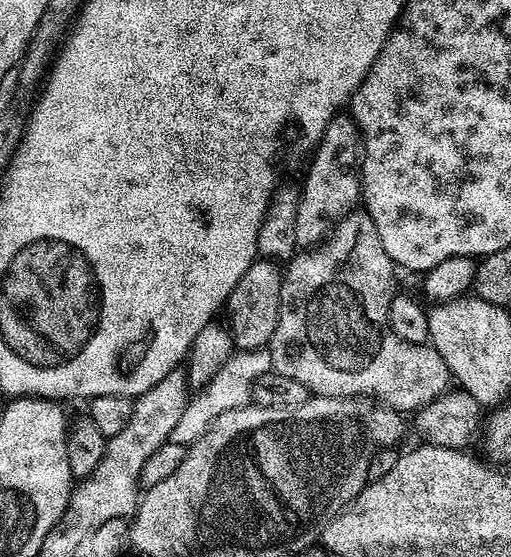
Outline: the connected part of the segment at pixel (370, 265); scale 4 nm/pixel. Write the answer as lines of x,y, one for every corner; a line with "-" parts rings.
365,212
349,214
339,222
339,225
335,227
330,237
318,248
311,248
306,252
296,253
295,257
286,263
285,269
282,271
281,308
277,316
277,328
273,328
273,336
269,343
272,371
281,376
289,376
292,380
301,380
301,384
305,384
308,392
320,398
344,398
354,394
365,394
376,396
386,402
388,406
400,412
408,412
407,410
418,412
430,404
430,402
448,393
453,386
453,377
451,370
445,364
445,360
441,360
441,352
437,352
434,346
430,344
406,342
397,336
396,332
393,332
393,328
390,327
390,302
397,295
395,273
397,273
396,264
389,256
389,252
385,252
385,248
381,244
381,236
377,236
377,228
373,224
371,217

